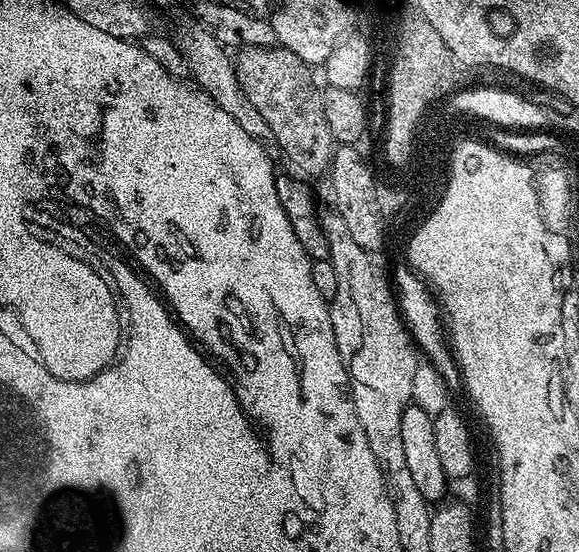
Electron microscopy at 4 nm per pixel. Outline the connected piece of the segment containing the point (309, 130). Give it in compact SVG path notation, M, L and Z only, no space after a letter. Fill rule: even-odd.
M248 47L237 54L234 70L240 87L244 87L244 95L248 95L264 123L268 123L274 145L282 148L283 155L299 169L297 172L303 178L311 179L321 173L323 176L329 170L336 142L330 134L328 119L324 119L324 103L319 86L314 86L311 66L281 47Z

